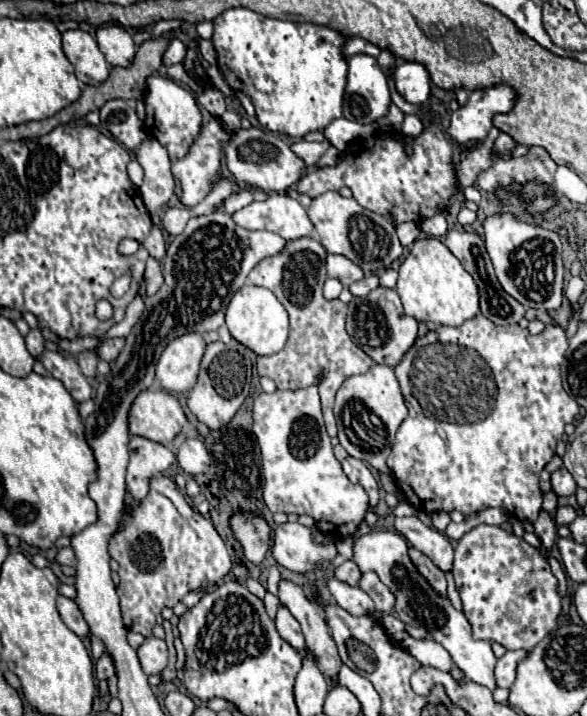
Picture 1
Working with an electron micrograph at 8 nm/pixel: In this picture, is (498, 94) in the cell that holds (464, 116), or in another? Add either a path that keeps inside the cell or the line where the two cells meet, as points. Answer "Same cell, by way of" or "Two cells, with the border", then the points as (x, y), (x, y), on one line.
Same cell, by way of (480, 117)

